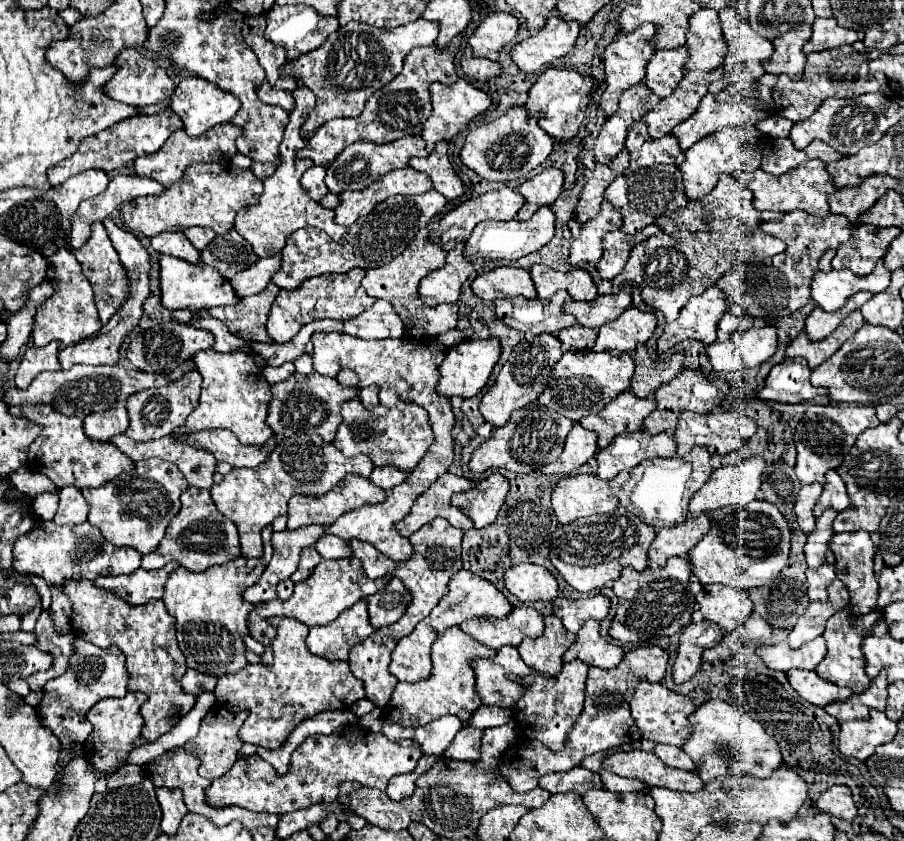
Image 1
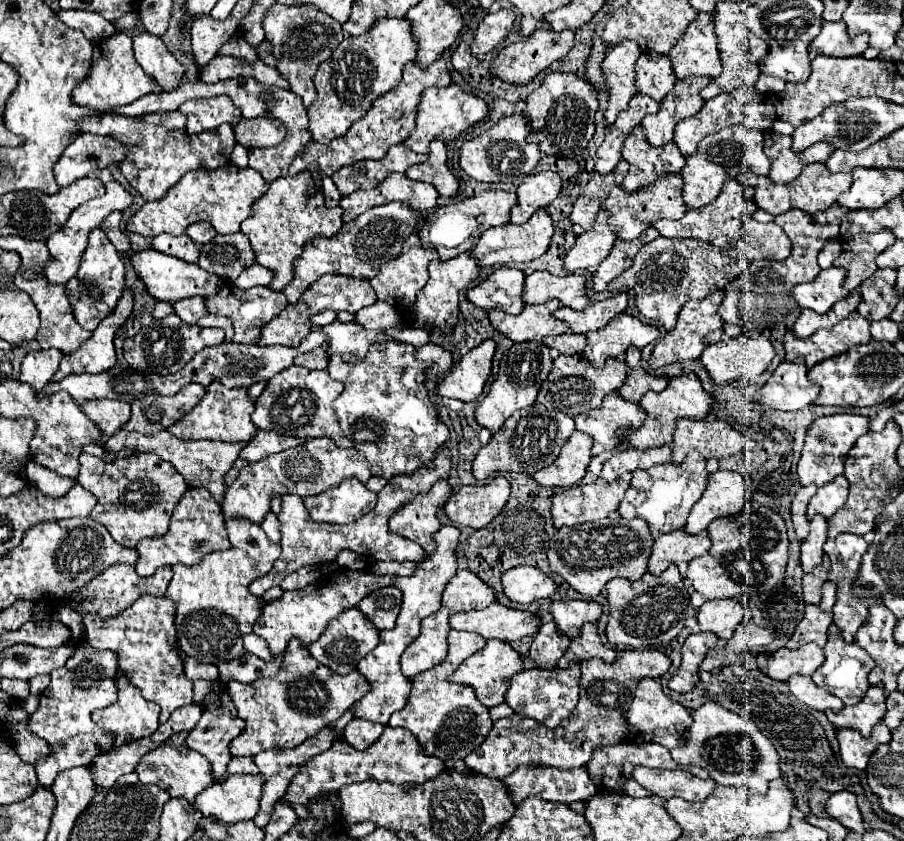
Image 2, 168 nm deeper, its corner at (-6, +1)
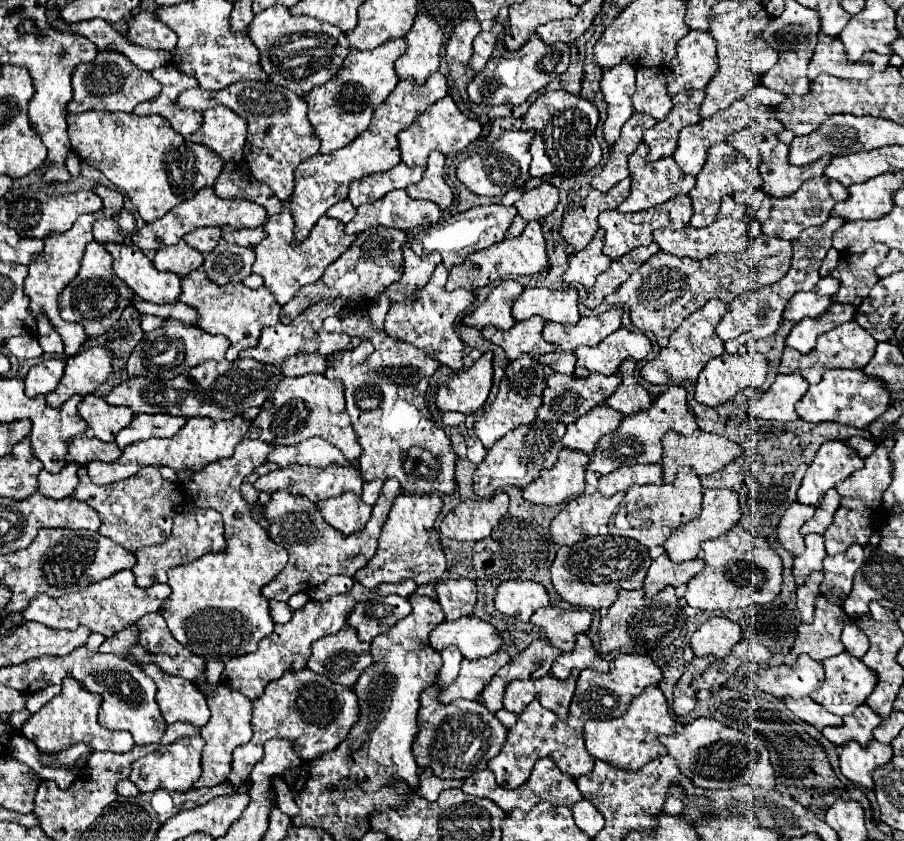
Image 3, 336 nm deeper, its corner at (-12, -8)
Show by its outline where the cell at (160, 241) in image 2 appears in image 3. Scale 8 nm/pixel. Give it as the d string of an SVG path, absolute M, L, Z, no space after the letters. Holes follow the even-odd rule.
M176 243L170 247L164 247L154 257L154 267L160 271L174 271L178 275L188 275L196 271L202 265L204 257L200 251L188 247L186 243Z

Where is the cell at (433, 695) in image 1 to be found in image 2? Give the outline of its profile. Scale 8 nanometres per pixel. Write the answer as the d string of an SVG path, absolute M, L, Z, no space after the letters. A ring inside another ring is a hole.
M450 630L448 644L450 644L450 652L448 652L446 660L440 666L436 666L434 670L422 672L412 680L410 700L408 700L406 708L392 714L390 726L408 728L418 738L418 742L424 746L424 752L428 756L436 756L442 762L452 764L460 758L466 758L472 750L476 750L486 740L486 736L492 728L492 720L488 716L488 708L476 700L474 690L470 690L468 686L462 686L462 684L448 682L448 676L468 656L478 652L486 644L486 640L478 638L478 634Z

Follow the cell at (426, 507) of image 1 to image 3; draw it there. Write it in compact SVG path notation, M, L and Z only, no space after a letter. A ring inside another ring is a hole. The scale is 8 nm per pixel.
M402 493L396 497L388 521L380 533L380 543L376 555L370 563L360 569L354 579L362 583L366 589L374 589L382 583L398 583L404 579L412 579L416 585L438 581L446 569L444 551L440 545L440 535L434 531L434 523L444 507L444 501L438 495L414 495Z

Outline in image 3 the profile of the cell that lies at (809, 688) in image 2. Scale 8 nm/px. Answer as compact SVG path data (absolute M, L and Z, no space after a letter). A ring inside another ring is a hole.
M804 697L804 699L784 699L786 707L800 719L806 723L816 725L818 729L824 729L828 725L840 725L842 717L832 715L828 709L820 707L820 703L814 703L814 699Z

